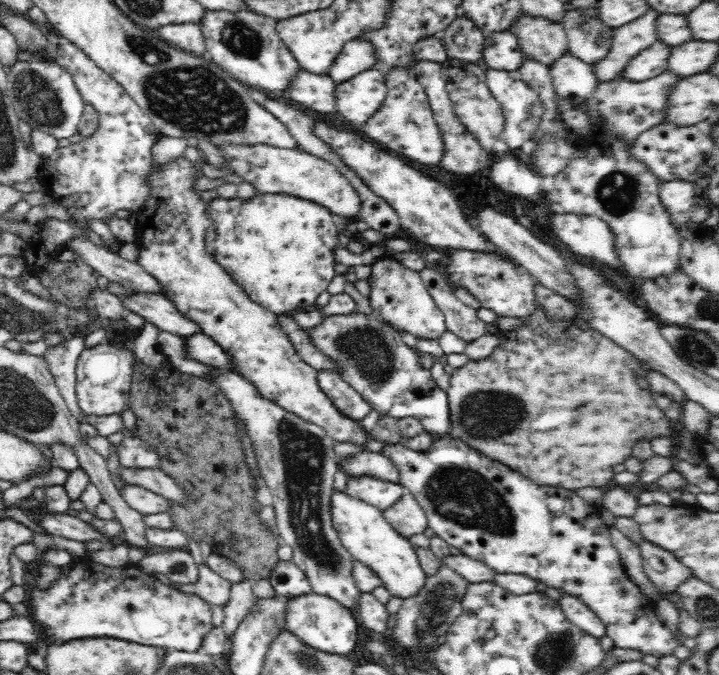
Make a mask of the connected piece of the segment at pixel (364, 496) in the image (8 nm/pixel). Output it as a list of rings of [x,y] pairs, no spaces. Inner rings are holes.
[[[360,476],[360,478],[348,480],[346,493],[350,498],[355,498],[383,511],[396,504],[404,496],[406,490],[399,482]]]

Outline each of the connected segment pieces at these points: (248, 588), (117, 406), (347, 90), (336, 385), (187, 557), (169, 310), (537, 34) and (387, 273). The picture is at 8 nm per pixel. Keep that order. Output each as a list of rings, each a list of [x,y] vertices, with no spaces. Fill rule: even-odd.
[[[250,581],[232,585],[228,602],[221,606],[222,624],[220,624],[220,628],[228,644],[231,642],[238,625],[245,620],[249,605],[255,605],[257,597],[253,594],[252,584],[253,582]]]
[[[110,344],[87,347],[82,351],[76,367],[75,392],[84,416],[101,417],[121,413],[126,408],[131,390],[131,364],[131,353]]]
[[[376,69],[365,70],[336,88],[339,110],[348,120],[366,122],[382,109],[387,98],[385,74]]]
[[[320,370],[318,380],[322,391],[325,391],[326,395],[336,403],[338,409],[348,414],[348,417],[362,421],[373,410],[364,397],[342,378],[342,375]]]
[[[170,550],[144,557],[138,566],[145,573],[162,574],[173,583],[198,584],[200,571],[188,550]]]
[[[133,293],[122,301],[128,310],[150,319],[162,331],[170,331],[186,337],[204,333],[204,329],[198,321],[190,315],[180,312],[176,303],[163,296]]]
[[[522,16],[510,30],[518,34],[520,47],[527,60],[533,60],[548,69],[569,54],[568,37],[560,24]]]
[[[391,258],[374,264],[372,268],[375,282],[370,301],[381,320],[420,338],[437,339],[447,330],[444,313],[429,293],[425,282],[422,282],[418,271],[410,270]]]

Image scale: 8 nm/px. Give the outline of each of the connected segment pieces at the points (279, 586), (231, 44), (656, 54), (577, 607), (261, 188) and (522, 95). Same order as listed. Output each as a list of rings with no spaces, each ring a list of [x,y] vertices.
[[[293,559],[279,561],[272,570],[269,580],[279,598],[308,594],[311,591],[306,573]]]
[[[208,11],[201,22],[208,56],[234,78],[254,86],[262,92],[288,92],[292,90],[303,68],[294,53],[278,34],[278,21],[264,15],[240,12]]]
[[[658,41],[632,56],[625,66],[624,78],[630,81],[643,81],[668,70],[668,62],[674,47],[664,41]]]
[[[564,596],[558,605],[570,624],[590,636],[597,638],[604,636],[603,624],[592,611],[588,610],[588,606],[584,606],[578,599]]]
[[[219,142],[215,143],[214,148],[220,158],[216,170],[242,178],[242,183],[250,184],[257,193],[279,192],[300,198],[314,198],[316,202],[328,207],[332,213],[339,214],[347,220],[357,220],[355,212],[359,200],[354,194],[354,188],[327,160],[317,158],[301,148],[286,149],[264,142],[256,144]]]
[[[489,68],[485,70],[487,85],[500,104],[505,117],[504,128],[499,139],[508,145],[509,149],[522,148],[524,142],[530,142],[534,130],[538,128],[538,120],[542,114],[542,106],[535,96],[535,92],[522,80],[520,71],[508,72]]]

